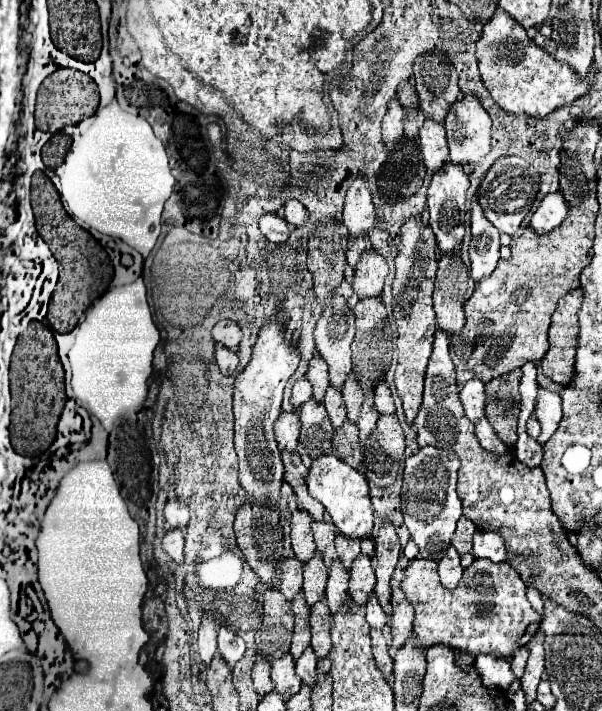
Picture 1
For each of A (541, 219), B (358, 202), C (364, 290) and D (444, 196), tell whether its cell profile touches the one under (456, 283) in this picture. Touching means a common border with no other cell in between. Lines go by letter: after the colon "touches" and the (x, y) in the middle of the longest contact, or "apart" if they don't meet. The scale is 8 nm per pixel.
A: apart
B: apart
C: apart
D: touches (447, 254)

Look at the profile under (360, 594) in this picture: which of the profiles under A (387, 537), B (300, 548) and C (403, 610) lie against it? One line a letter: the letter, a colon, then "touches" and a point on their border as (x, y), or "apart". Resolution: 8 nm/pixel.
A: touches (374, 574)
B: apart
C: apart

